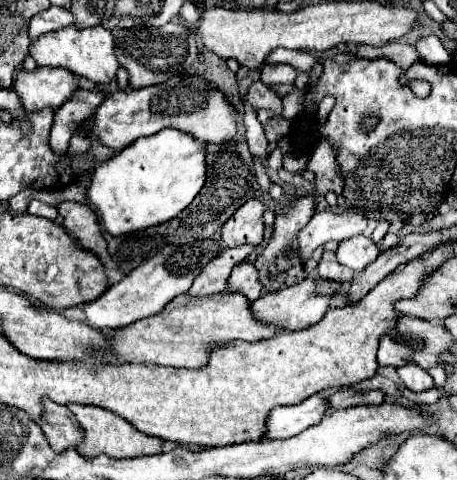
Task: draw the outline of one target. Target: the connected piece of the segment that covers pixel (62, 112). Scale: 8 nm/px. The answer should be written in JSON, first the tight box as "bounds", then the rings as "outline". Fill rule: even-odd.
{"bounds":[51,89,105,153],"outline":[[[79,89],[71,100],[63,103],[55,111],[55,121],[51,129],[51,147],[57,153],[65,153],[69,147],[71,135],[102,103],[105,93],[98,90]]]}

